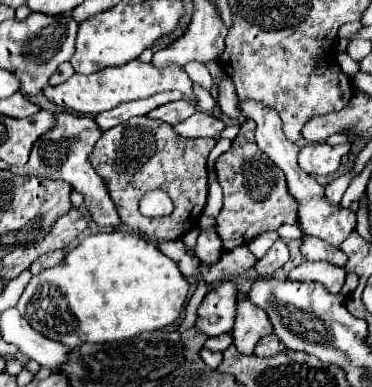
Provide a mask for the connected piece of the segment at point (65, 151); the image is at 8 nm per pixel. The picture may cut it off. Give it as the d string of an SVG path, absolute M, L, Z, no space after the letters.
M53 113L53 115L55 115L55 127L37 139L39 145L29 155L29 161L21 167L21 175L35 175L35 177L69 183L75 191L79 191L83 195L85 207L97 225L121 229L123 223L117 215L117 209L115 209L111 197L107 195L107 183L97 175L97 171L89 163L93 145L103 135L101 127L95 123L93 117L81 117L81 115L73 115L73 113Z

